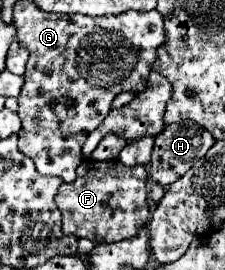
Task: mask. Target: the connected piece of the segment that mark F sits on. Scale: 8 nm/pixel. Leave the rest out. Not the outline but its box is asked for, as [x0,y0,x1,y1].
[55,160,149,244]

